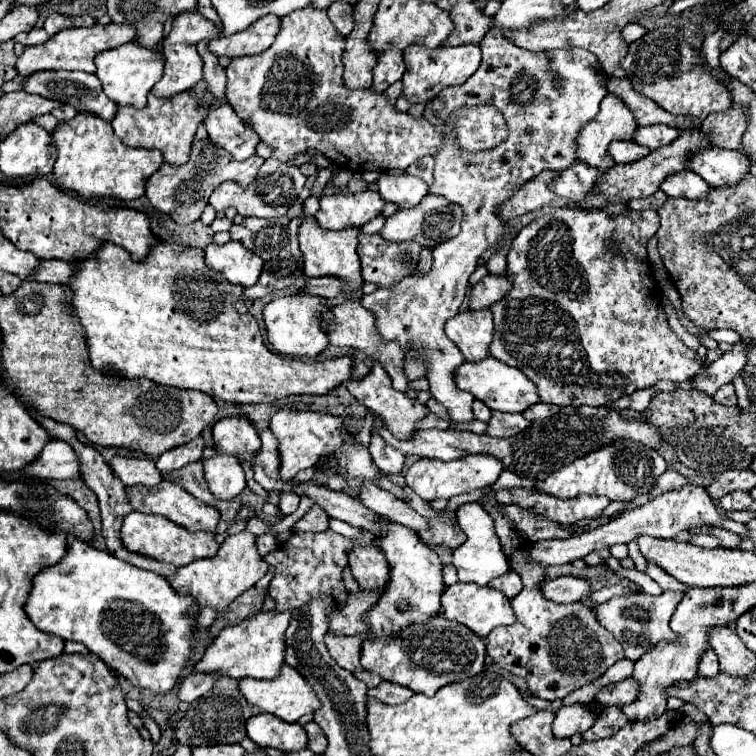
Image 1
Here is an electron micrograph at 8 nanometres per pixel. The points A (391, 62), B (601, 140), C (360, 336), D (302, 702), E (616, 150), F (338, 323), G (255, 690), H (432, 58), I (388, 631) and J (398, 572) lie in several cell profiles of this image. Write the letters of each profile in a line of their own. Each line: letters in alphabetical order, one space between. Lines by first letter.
A
B
C F
D G
E
H
I J

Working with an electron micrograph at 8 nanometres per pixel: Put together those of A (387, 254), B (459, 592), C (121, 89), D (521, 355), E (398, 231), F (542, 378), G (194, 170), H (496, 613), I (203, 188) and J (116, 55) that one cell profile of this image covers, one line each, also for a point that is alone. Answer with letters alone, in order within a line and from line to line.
A
B H
C J
D F
E
G I

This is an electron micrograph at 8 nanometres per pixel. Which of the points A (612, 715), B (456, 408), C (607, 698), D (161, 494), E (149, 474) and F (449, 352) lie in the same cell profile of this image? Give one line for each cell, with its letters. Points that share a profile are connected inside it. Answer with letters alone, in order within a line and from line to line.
A
B F
C
D
E

